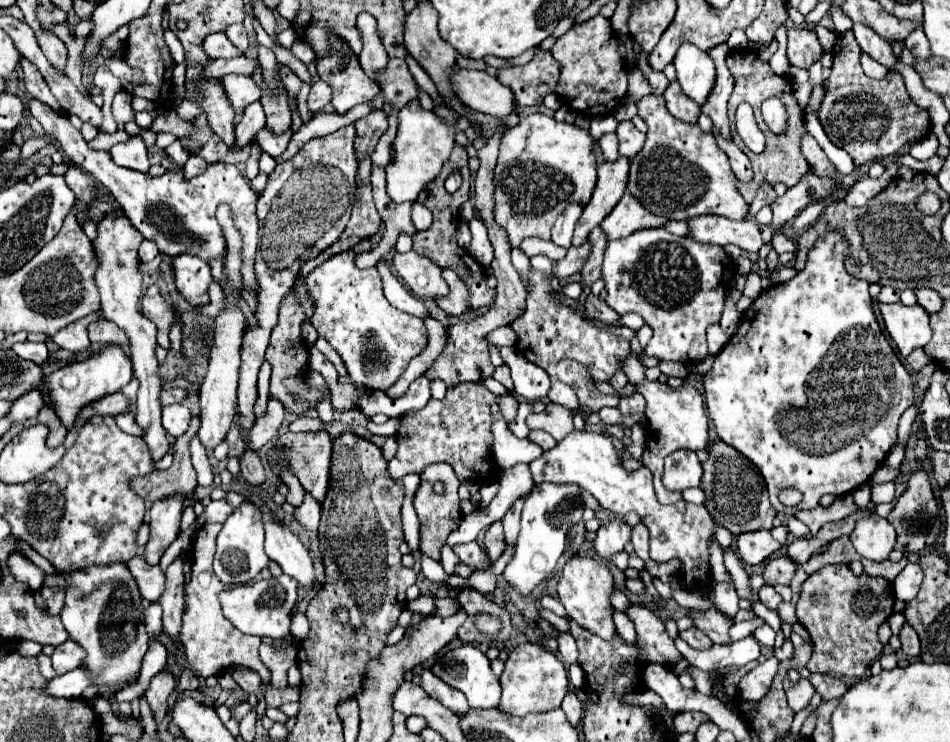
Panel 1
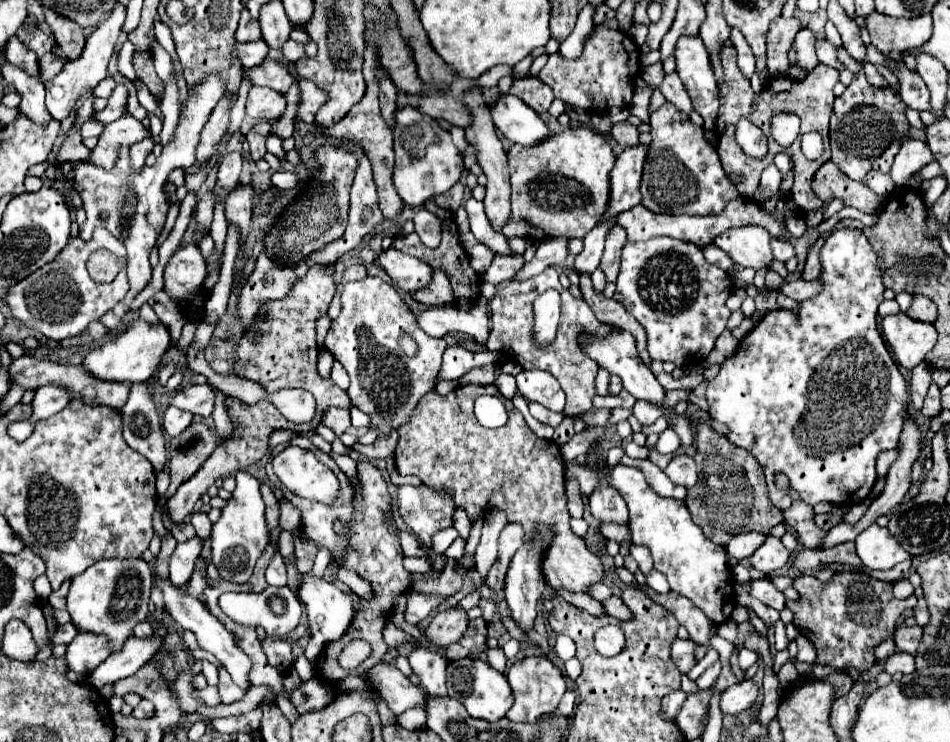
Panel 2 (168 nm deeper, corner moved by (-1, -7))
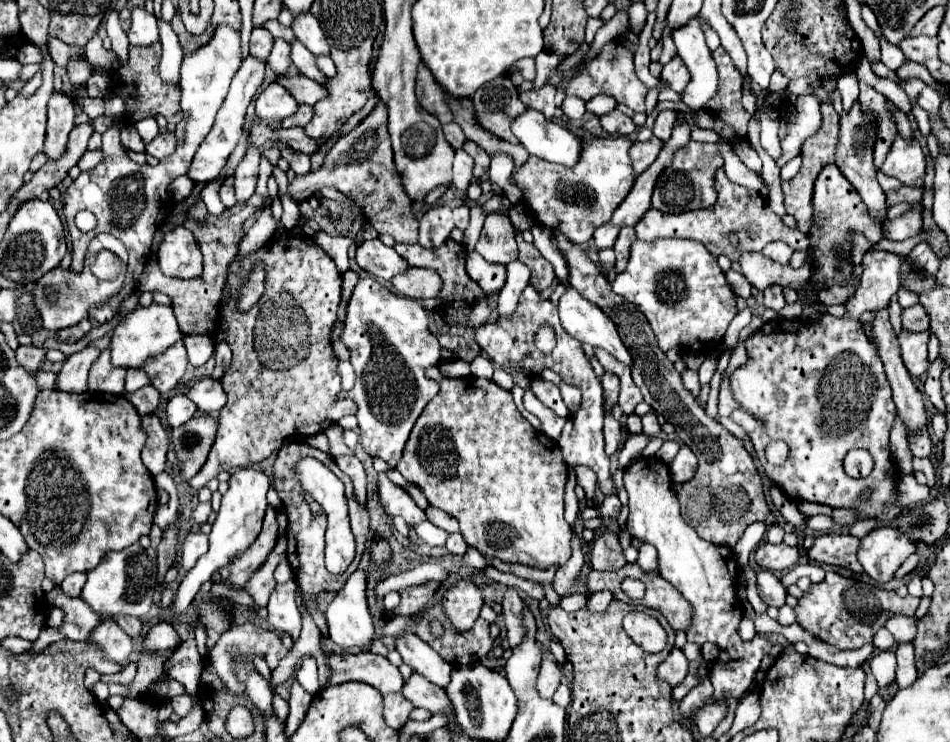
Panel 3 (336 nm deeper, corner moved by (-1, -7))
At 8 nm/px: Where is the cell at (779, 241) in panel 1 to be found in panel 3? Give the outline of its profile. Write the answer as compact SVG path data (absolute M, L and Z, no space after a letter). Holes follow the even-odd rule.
M774 241L774 243L768 243L764 249L762 249L762 255L780 263L780 265L788 265L790 257L792 257L792 247L786 245L784 241Z

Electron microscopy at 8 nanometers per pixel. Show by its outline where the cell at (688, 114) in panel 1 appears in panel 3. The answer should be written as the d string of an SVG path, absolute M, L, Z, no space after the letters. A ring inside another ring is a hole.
M676 55L670 63L664 65L664 71L662 71L662 79L668 81L670 89L682 93L682 89L686 89L688 81L690 81L690 71L686 69L684 61Z

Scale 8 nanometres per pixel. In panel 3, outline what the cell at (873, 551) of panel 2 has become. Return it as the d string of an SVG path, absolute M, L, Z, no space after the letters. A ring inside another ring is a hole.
M882 525L872 529L858 549L858 561L876 583L888 583L896 569L916 553L916 543L900 529Z

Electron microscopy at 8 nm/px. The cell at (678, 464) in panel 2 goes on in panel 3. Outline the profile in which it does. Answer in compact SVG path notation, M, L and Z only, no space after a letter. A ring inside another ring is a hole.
M682 445L678 455L674 457L674 461L670 463L670 475L676 483L690 481L696 473L696 465L698 465L698 459L696 459L694 451L688 445Z

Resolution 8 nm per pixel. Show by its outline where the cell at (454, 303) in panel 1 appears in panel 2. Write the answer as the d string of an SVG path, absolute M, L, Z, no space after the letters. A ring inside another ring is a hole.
M434 271L434 277L432 277L430 285L426 289L414 291L412 297L418 303L426 305L426 307L446 307L446 305L454 305L454 291L452 291L450 279L442 271Z

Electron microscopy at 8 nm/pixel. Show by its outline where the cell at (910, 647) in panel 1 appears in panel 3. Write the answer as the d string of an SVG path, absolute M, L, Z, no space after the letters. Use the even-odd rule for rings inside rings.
M894 615L886 621L886 629L894 635L896 643L908 643L914 641L916 633L916 617L906 617L906 615Z

